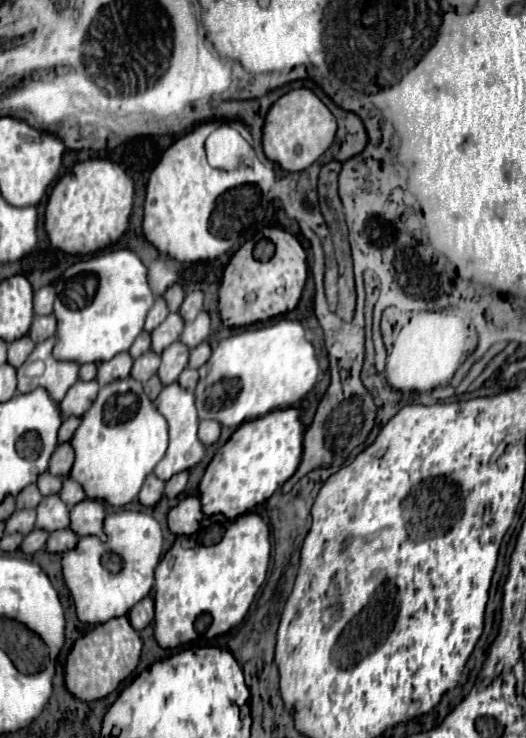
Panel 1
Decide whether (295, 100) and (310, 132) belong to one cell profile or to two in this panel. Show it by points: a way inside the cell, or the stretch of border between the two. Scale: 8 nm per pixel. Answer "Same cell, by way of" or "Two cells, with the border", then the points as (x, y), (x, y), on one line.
Same cell, by way of (293, 118)

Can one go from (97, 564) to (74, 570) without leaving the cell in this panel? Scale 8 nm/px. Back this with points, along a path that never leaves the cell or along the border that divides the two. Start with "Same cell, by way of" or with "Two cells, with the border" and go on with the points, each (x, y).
Same cell, by way of (85, 562)

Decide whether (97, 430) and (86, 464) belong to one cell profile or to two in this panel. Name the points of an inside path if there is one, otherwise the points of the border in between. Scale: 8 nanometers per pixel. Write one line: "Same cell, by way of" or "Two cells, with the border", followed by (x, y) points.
Same cell, by way of (83, 449)

